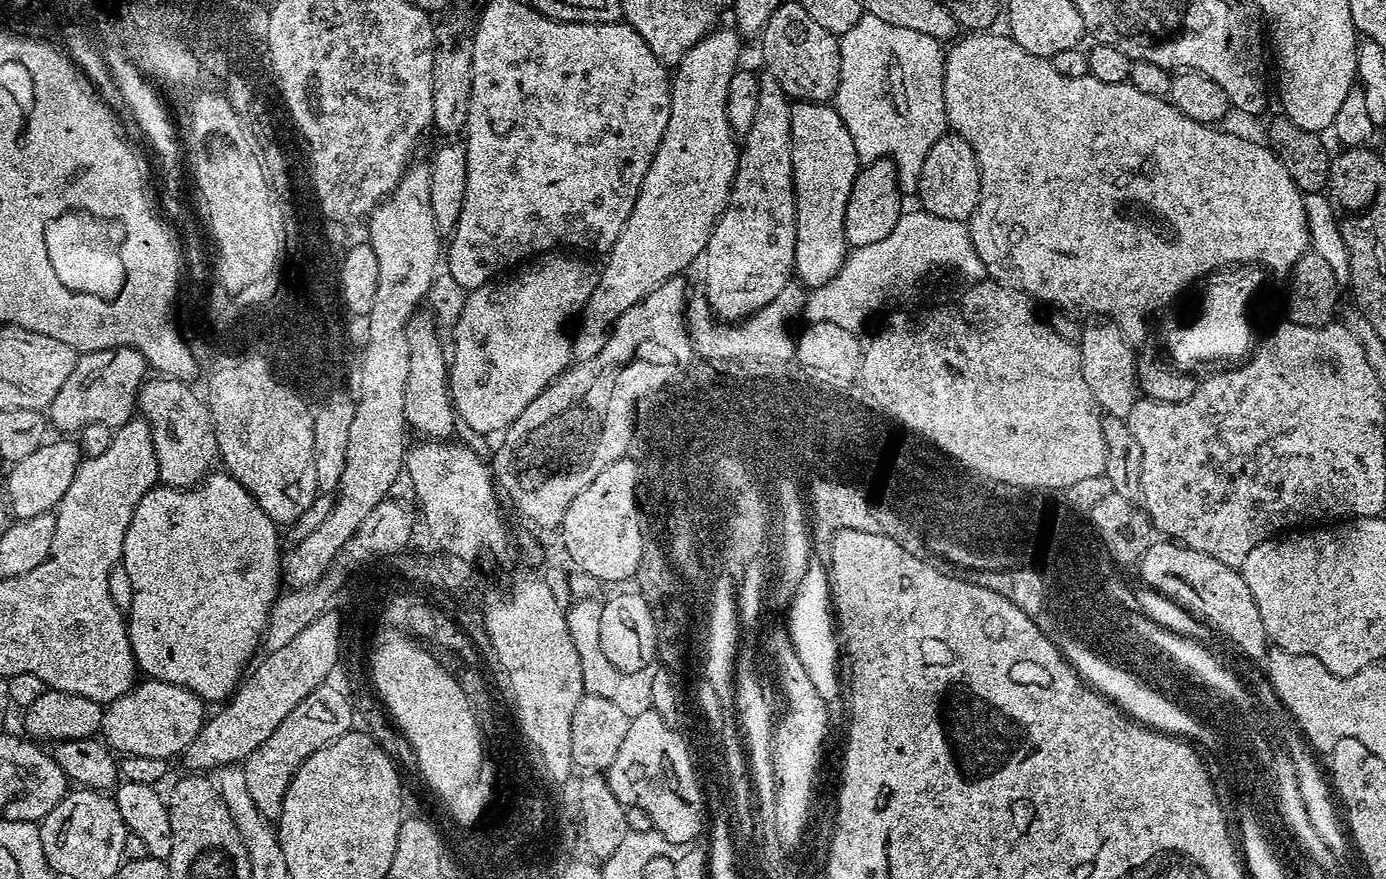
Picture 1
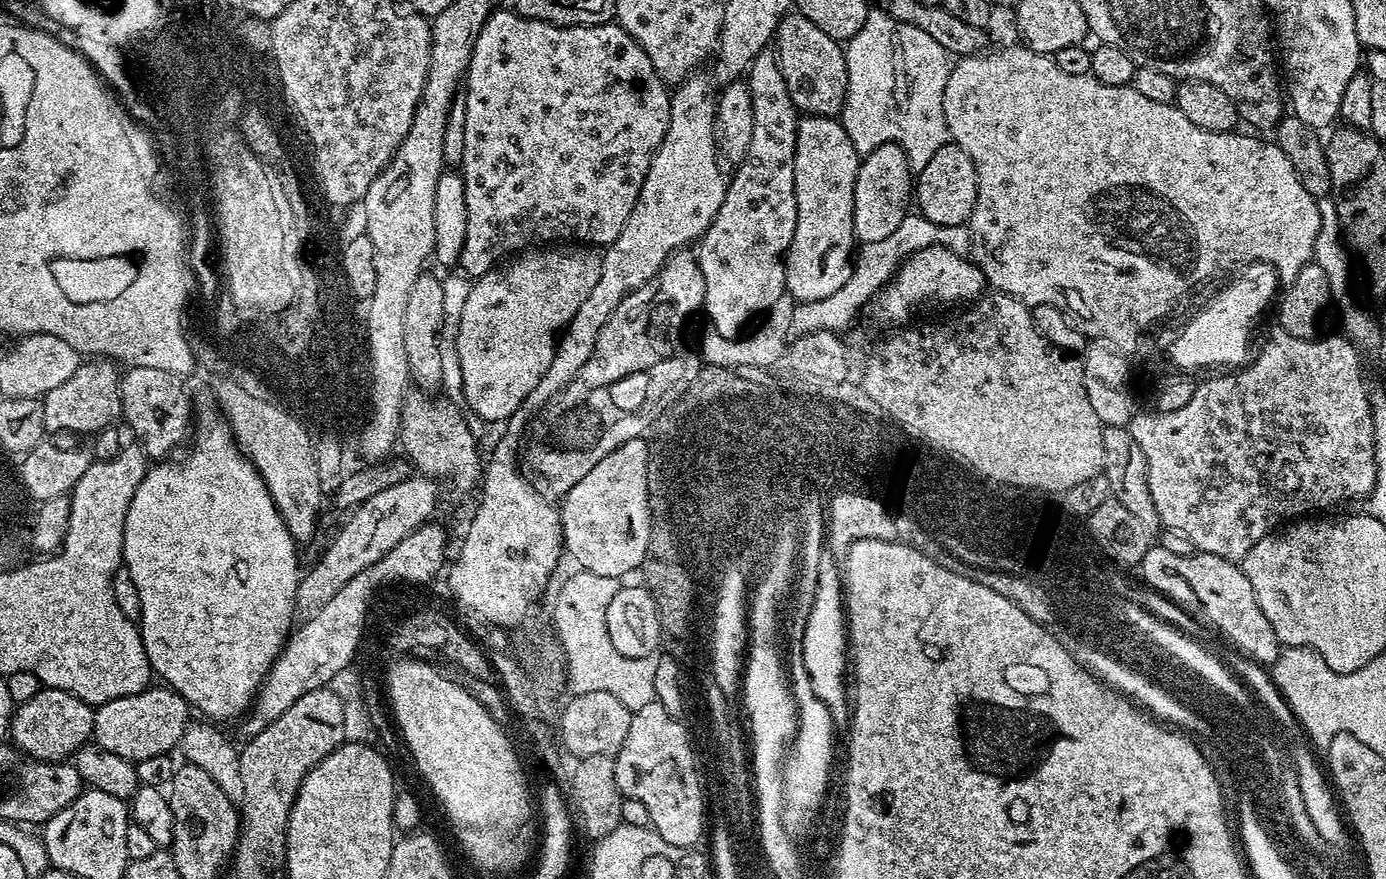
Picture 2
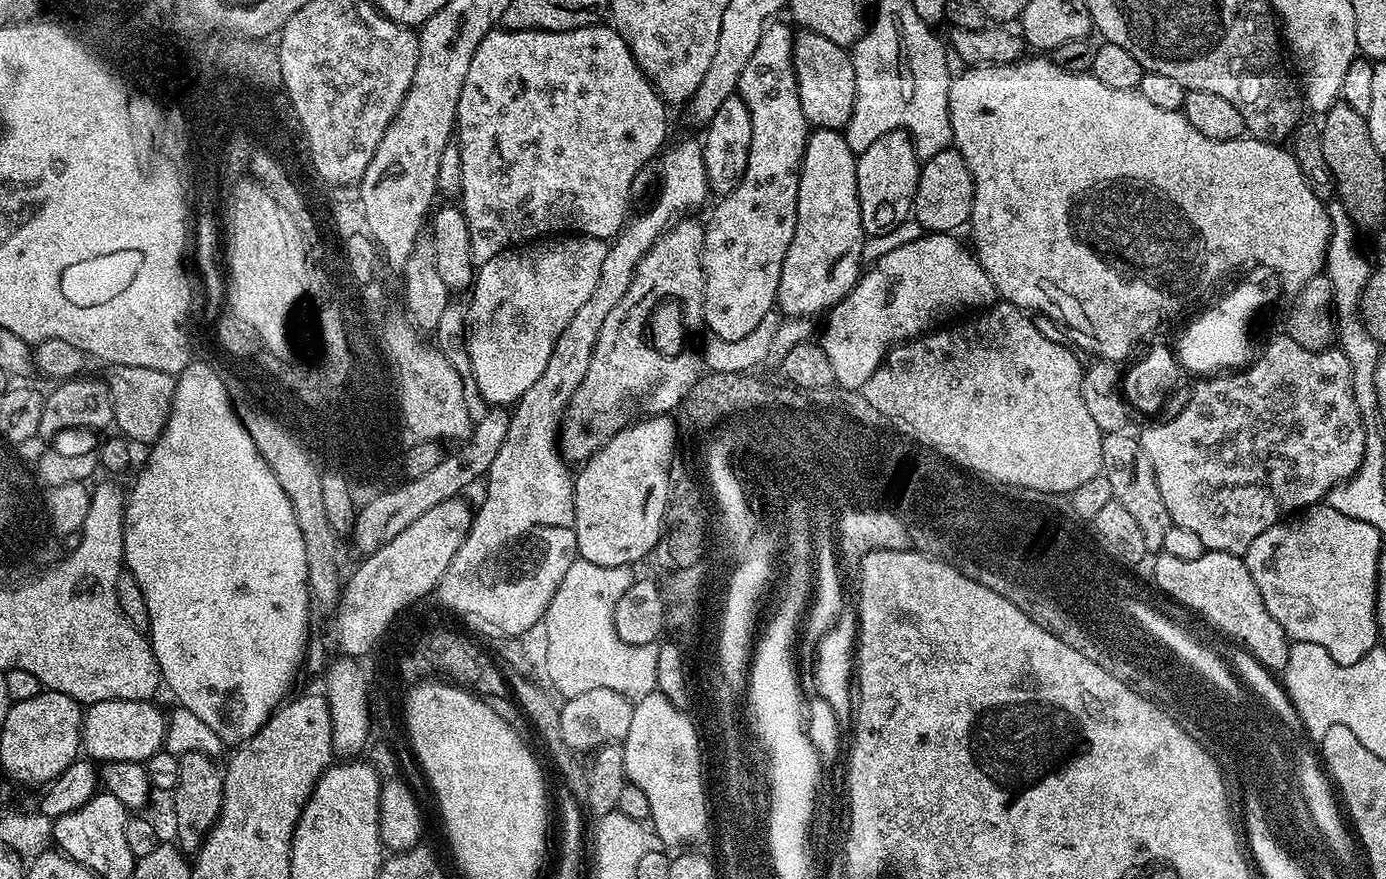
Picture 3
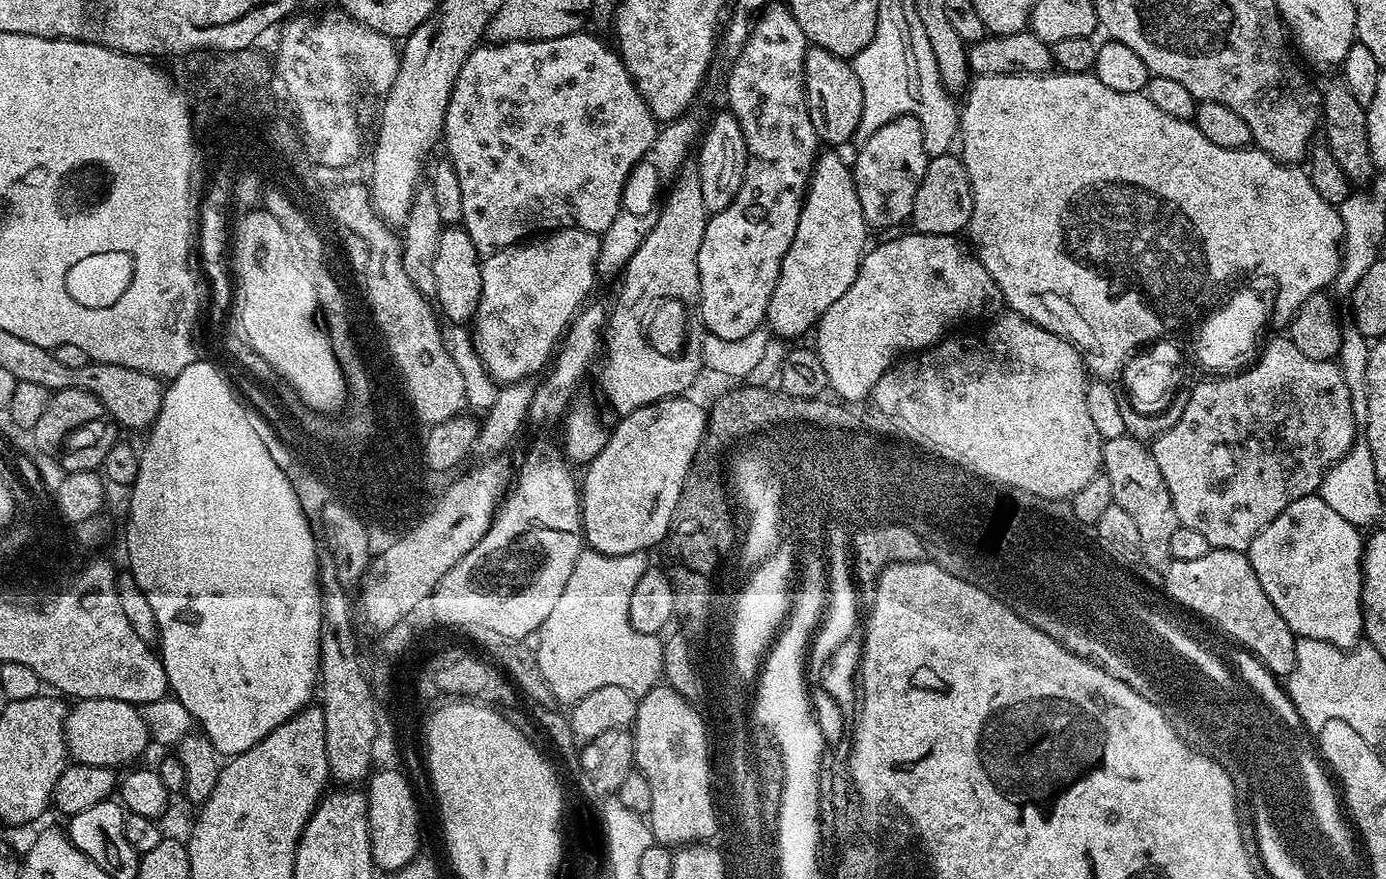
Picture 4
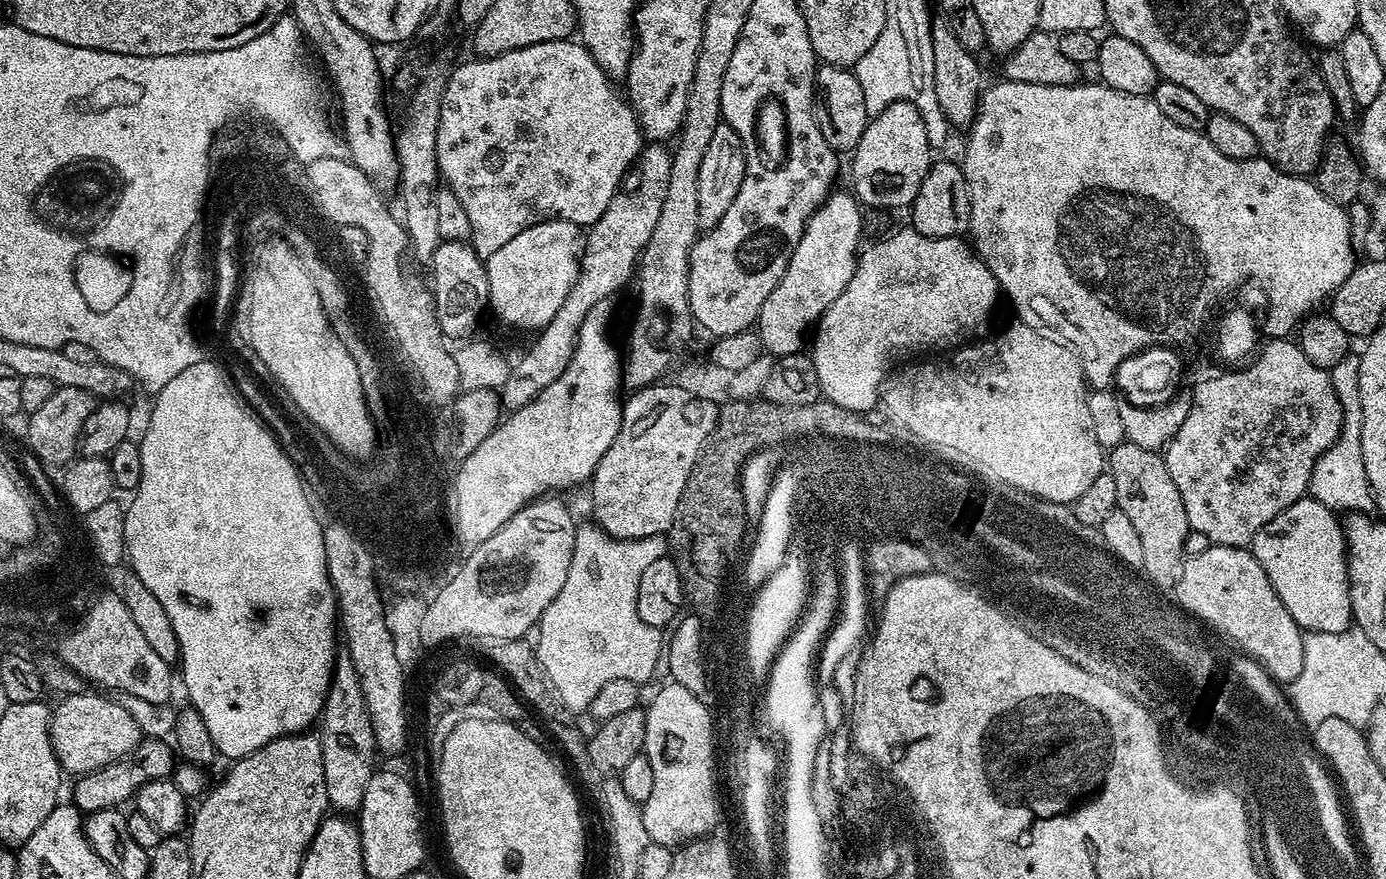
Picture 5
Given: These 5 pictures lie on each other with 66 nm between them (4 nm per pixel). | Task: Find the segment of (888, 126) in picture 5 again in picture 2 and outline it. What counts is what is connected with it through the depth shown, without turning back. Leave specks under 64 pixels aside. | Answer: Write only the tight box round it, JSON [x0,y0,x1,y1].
[854,146,914,244]

